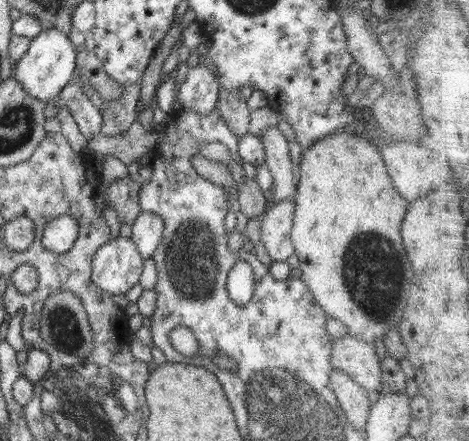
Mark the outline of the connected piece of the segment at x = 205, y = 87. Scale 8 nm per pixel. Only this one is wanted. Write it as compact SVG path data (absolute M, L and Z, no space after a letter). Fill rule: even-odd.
M206 65L189 68L176 97L183 111L194 111L201 117L211 115L217 109L220 86L216 76Z

